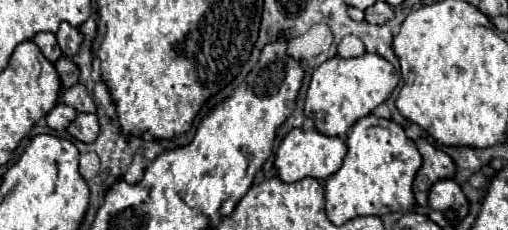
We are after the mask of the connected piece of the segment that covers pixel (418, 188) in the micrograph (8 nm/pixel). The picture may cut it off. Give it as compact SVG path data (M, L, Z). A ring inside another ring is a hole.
M417 139L415 141L421 157L423 157L423 165L415 177L413 183L413 195L415 195L415 203L425 207L427 205L427 193L429 187L437 181L437 179L447 179L453 177L455 173L455 165L451 161L449 155L445 155L443 151L435 149L429 141L425 139Z

